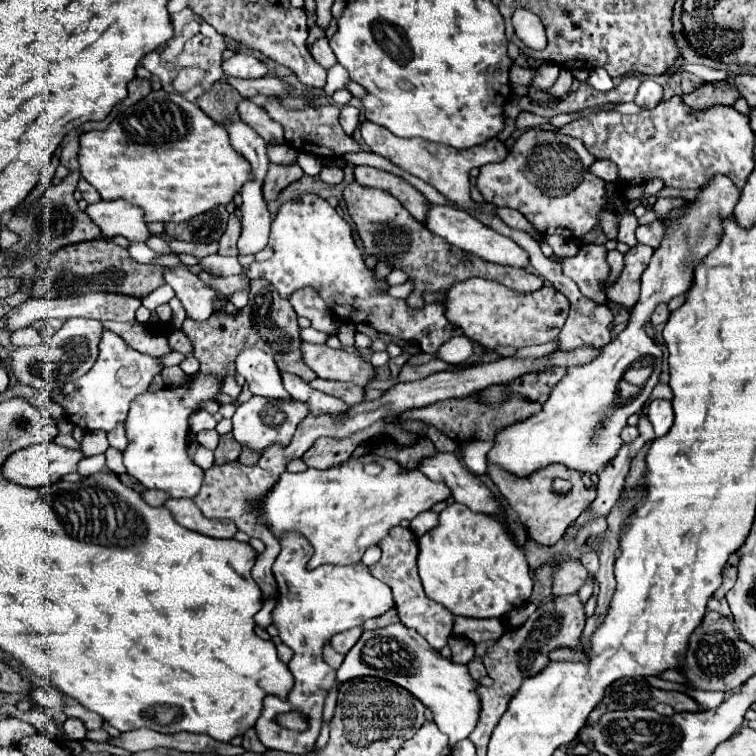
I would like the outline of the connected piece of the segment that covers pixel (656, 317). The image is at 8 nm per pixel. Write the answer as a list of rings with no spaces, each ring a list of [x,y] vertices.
[[[658,304],[656,310],[652,312],[652,326],[660,326],[668,320],[670,316],[670,310],[668,310],[668,304]]]

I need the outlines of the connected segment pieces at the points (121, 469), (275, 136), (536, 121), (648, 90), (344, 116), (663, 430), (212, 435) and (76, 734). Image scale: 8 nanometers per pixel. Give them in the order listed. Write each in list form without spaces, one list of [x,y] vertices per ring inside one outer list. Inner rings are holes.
[[[109,447],[105,452],[107,467],[118,475],[126,474],[126,468],[123,465],[122,453],[113,447]]]
[[[244,100],[240,106],[238,106],[238,114],[240,118],[252,126],[266,142],[284,142],[284,128],[274,122],[260,106],[252,104],[250,100]]]
[[[522,112],[516,120],[516,126],[522,128],[522,130],[528,130],[528,128],[538,128],[538,126],[544,126],[548,124],[548,118],[540,118],[540,116],[534,116],[530,112]]]
[[[644,80],[640,84],[640,88],[638,88],[636,98],[634,98],[634,102],[638,106],[648,108],[648,110],[656,108],[660,104],[660,100],[662,100],[662,86],[658,82],[654,82],[654,80]]]
[[[342,106],[342,112],[340,112],[340,126],[346,134],[352,134],[358,126],[358,116],[360,116],[360,110],[354,108],[354,106]]]
[[[652,400],[648,406],[648,420],[652,422],[656,436],[668,434],[668,430],[672,428],[672,422],[674,422],[672,404],[668,400]]]
[[[202,430],[202,432],[196,434],[196,438],[198,438],[198,442],[200,442],[204,448],[208,448],[208,450],[214,450],[214,448],[218,446],[218,440],[220,440],[220,436],[218,436],[216,430]]]
[[[68,718],[68,720],[64,722],[64,738],[66,738],[66,740],[80,742],[80,740],[84,740],[84,734],[86,734],[86,728],[84,728],[84,724],[82,724],[80,720]]]

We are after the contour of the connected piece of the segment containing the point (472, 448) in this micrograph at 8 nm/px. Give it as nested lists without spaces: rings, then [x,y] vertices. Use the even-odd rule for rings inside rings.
[[[474,440],[460,444],[458,450],[460,450],[460,456],[462,456],[464,464],[468,466],[468,470],[482,476],[482,474],[486,474],[486,454],[492,446],[494,446],[494,440]]]

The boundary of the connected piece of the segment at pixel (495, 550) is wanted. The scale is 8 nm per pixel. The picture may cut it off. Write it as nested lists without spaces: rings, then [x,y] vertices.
[[[454,502],[440,514],[440,524],[418,542],[422,586],[428,598],[448,608],[454,616],[502,618],[524,606],[532,596],[534,582],[528,572],[528,560],[500,518],[476,514]]]

